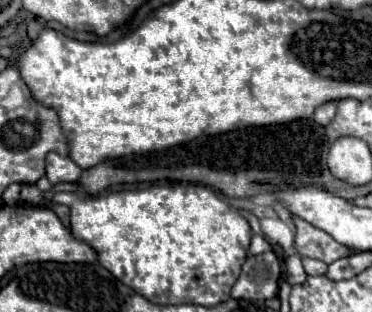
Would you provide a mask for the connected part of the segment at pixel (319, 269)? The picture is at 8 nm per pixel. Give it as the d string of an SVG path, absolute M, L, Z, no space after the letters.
M303 257L303 267L307 271L307 275L323 275L327 271L327 265L319 259L311 259L311 257Z

